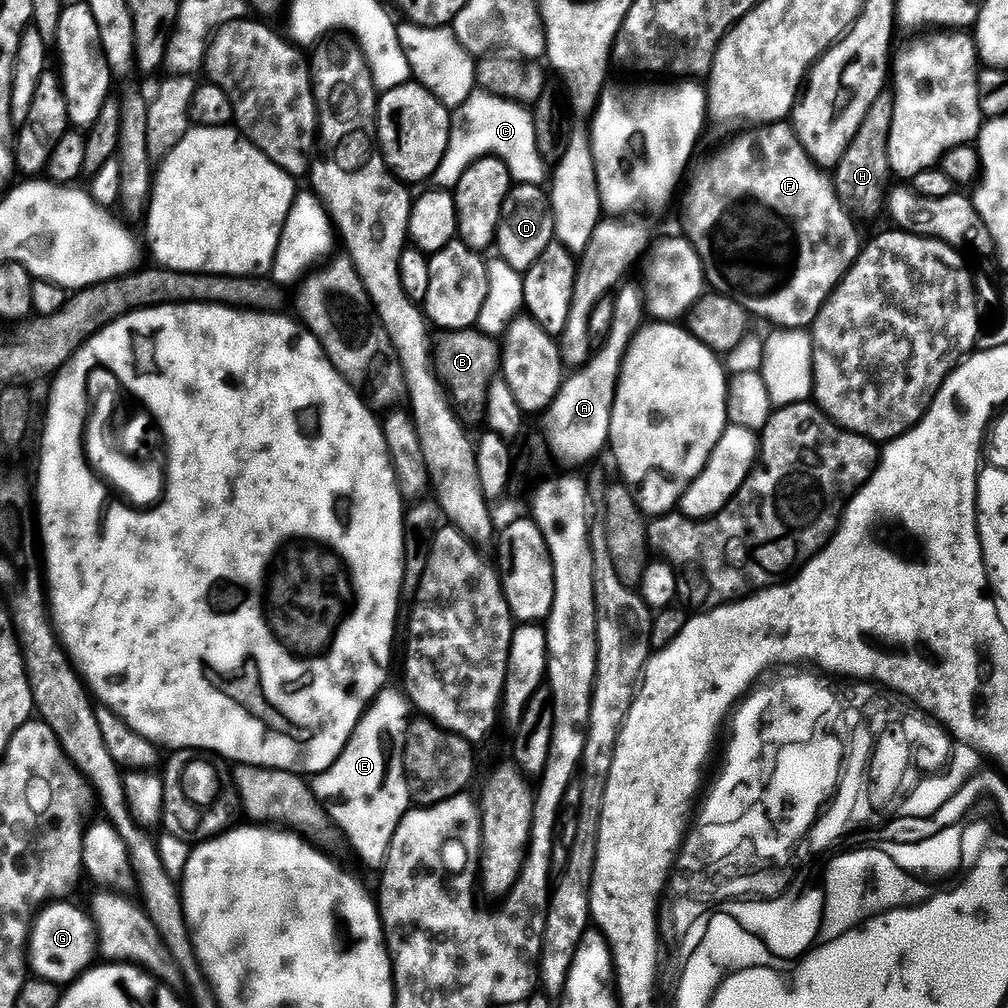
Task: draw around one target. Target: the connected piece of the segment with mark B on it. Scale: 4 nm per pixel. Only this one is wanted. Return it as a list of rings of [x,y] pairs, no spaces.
[[[464,328],[461,332],[445,331],[440,341],[434,344],[434,371],[441,384],[444,385],[448,399],[451,400],[456,415],[464,421],[465,425],[473,426],[485,419],[488,410],[488,387],[497,379],[502,368],[502,344],[494,335],[488,335],[479,330]]]

